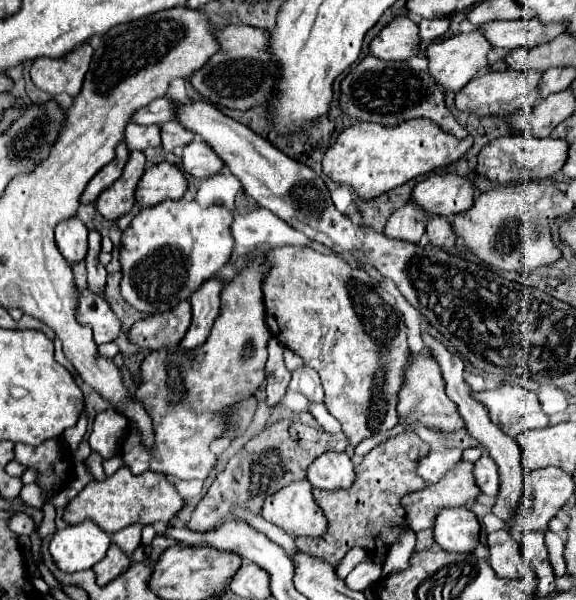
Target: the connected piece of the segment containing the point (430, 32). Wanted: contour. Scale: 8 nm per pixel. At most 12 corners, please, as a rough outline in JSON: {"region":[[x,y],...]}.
{"region":[[447,17],[423,19],[421,37],[435,41],[449,29]]}

